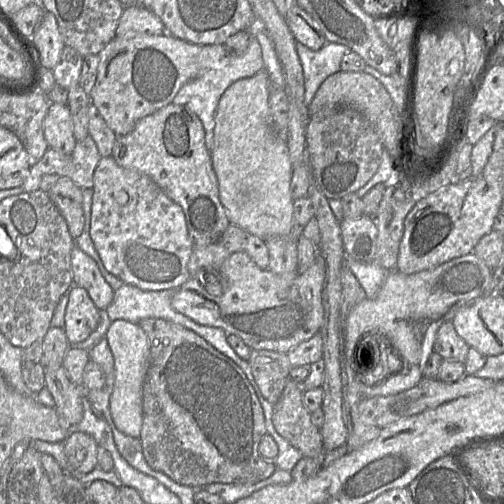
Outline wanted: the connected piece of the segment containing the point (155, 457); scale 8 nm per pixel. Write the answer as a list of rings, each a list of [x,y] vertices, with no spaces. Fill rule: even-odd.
[[[146,318],[138,324],[146,333],[150,346],[139,436],[147,464],[176,483],[194,489],[211,483],[255,484],[270,477],[277,467],[274,461],[263,459],[258,450],[262,437],[267,433],[264,412],[242,369],[183,326],[159,318]]]

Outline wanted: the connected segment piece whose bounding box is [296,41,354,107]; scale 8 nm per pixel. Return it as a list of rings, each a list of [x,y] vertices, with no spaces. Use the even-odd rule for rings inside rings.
[[[297,41],[296,51],[303,69],[304,103],[307,107],[322,82],[340,71],[343,56],[354,52],[349,47],[334,42],[326,42],[321,49],[313,51]]]

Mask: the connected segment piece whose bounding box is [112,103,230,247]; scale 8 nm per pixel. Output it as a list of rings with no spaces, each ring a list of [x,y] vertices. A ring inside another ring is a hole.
[[[170,103],[140,119],[130,133],[117,136],[112,156],[119,166],[150,177],[182,208],[194,247],[218,241],[230,225],[219,199],[217,177],[211,153],[205,146],[203,125],[188,107]]]

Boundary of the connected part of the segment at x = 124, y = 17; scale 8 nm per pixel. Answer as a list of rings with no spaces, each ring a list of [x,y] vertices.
[[[141,5],[125,6],[119,19],[116,37],[126,34],[161,35],[165,27],[160,18]]]

